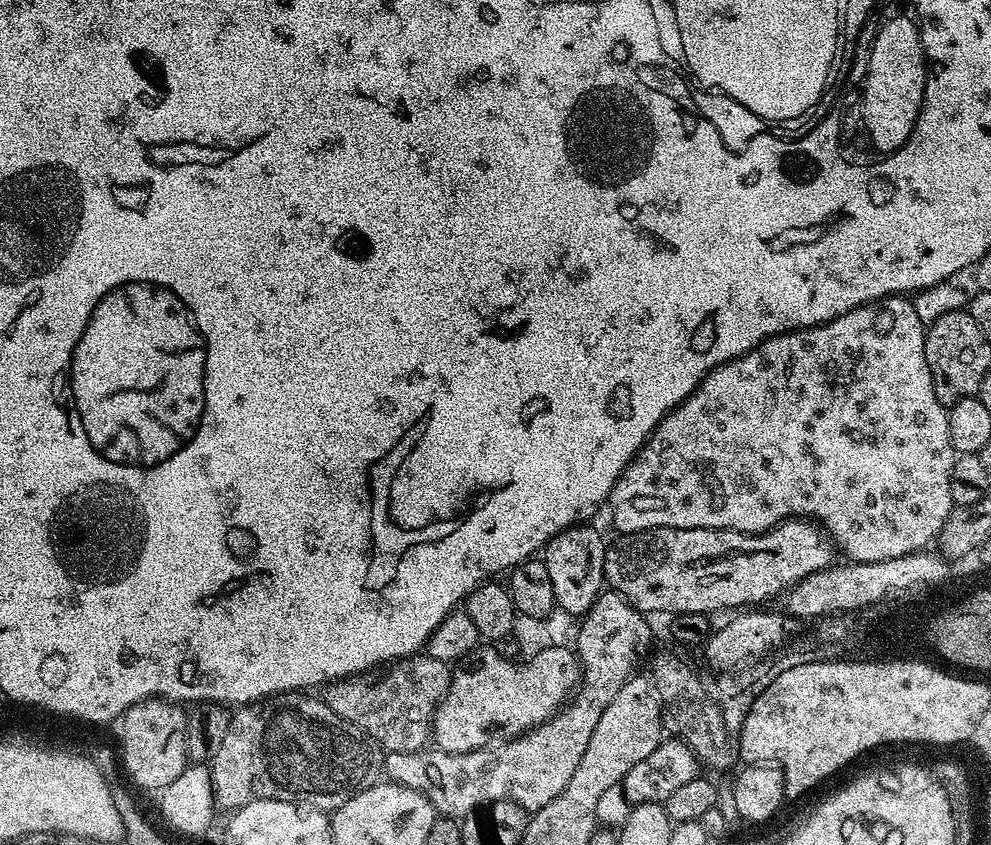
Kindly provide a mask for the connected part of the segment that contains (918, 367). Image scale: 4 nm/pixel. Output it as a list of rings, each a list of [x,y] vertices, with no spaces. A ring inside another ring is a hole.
[[[904,294],[886,296],[879,302],[863,304],[861,308],[835,316],[825,324],[798,328],[794,332],[782,332],[769,340],[761,340],[758,347],[750,349],[744,356],[716,365],[702,383],[665,416],[634,459],[624,467],[610,497],[617,533],[651,532],[653,528],[711,528],[732,534],[767,533],[786,520],[811,518],[816,522],[821,520],[823,531],[829,537],[836,536],[835,547],[840,547],[849,561],[858,564],[877,564],[879,560],[925,549],[926,544],[939,537],[946,518],[954,511],[950,496],[951,470],[958,457],[950,442],[948,408],[938,402],[938,394],[934,394],[934,382],[930,378],[924,349],[925,335],[926,325],[918,318],[913,301]]]

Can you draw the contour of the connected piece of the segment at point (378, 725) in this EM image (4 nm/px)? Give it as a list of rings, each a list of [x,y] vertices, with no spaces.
[[[417,654],[393,663],[388,670],[385,676],[378,677],[373,684],[367,684],[364,681],[367,679],[364,678],[352,678],[347,682],[329,682],[323,685],[322,699],[330,706],[330,710],[334,710],[334,714],[342,714],[342,718],[369,732],[381,749],[388,752],[412,752],[423,749],[433,735],[432,721],[452,689],[453,669],[438,658]]]

